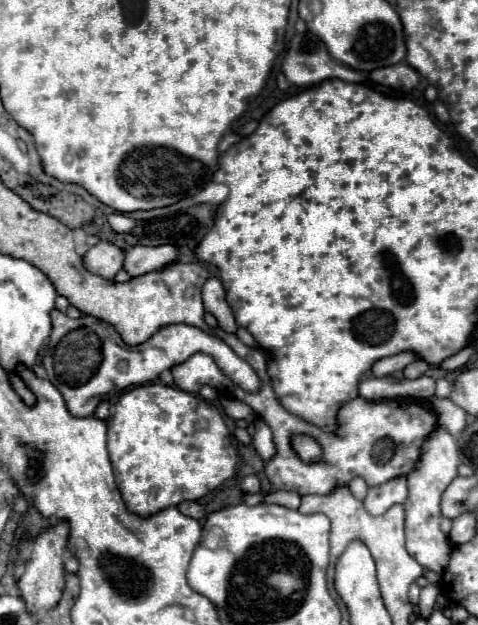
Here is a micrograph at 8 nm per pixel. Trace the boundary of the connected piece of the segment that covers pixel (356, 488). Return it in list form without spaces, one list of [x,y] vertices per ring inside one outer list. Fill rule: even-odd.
[[[354,477],[350,483],[348,483],[348,487],[350,487],[350,491],[352,491],[352,495],[356,495],[356,499],[364,499],[366,497],[366,491],[368,491],[368,485],[364,483],[364,479],[360,479],[360,477]]]

